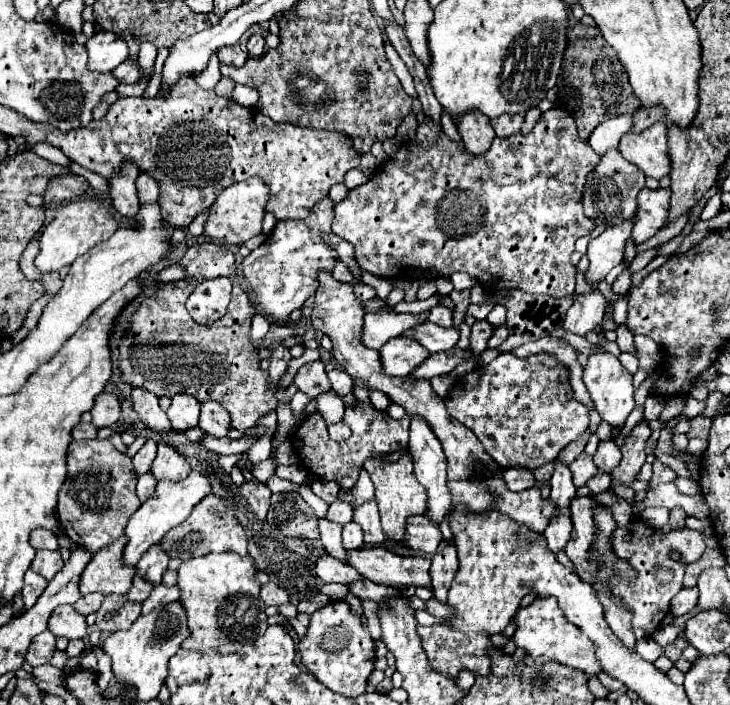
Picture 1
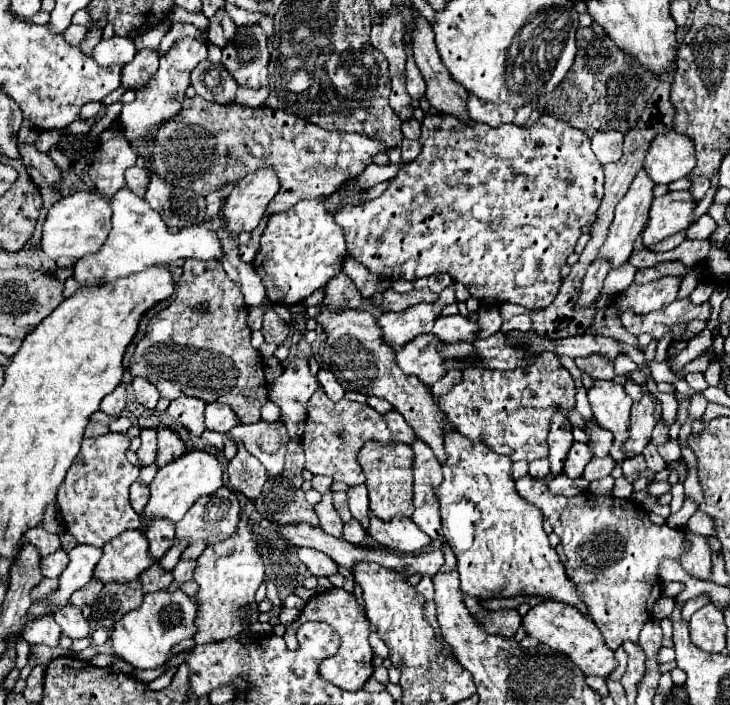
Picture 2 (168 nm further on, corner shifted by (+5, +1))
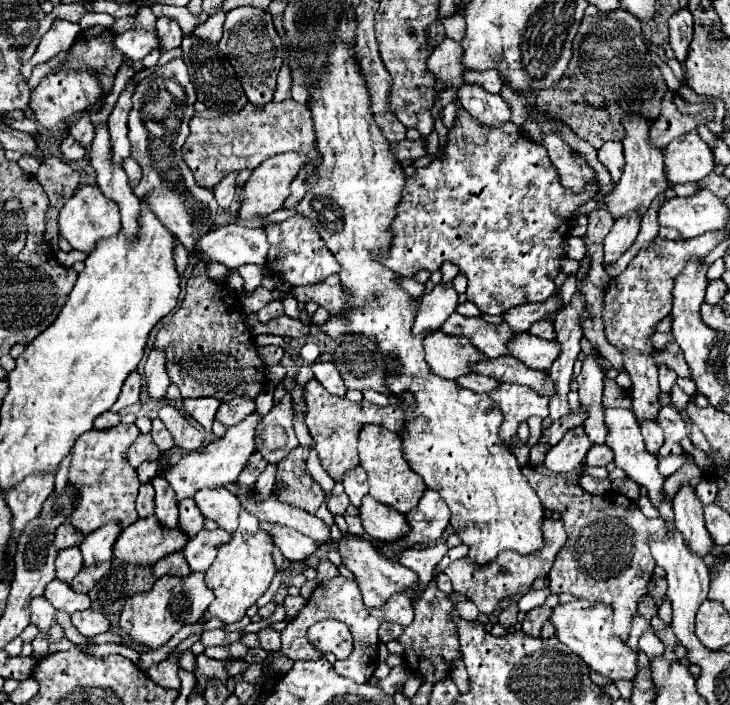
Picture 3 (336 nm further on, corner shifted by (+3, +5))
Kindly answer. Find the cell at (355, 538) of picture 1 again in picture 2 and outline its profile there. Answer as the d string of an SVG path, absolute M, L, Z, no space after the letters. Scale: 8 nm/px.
M350 519L348 523L344 523L344 539L346 539L348 543L360 545L360 543L364 543L364 539L366 539L366 531L362 529L362 525L360 525L356 519Z

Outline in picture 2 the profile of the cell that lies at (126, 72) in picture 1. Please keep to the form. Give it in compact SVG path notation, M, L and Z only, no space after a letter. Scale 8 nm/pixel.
M142 49L142 51L138 51L134 61L130 61L124 67L122 85L126 85L128 89L136 89L136 87L144 85L148 81L148 77L152 77L156 73L158 61L160 61L158 49Z

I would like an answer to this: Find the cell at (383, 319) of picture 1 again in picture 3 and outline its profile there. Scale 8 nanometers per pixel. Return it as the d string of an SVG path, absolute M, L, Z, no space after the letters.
M452 283L436 285L430 293L426 293L420 299L412 333L420 335L426 331L440 329L440 325L450 317L450 313L456 311L456 307L458 307L458 293L452 287Z

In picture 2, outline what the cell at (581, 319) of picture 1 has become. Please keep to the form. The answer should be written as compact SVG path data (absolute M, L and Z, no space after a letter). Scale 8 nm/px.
M596 259L588 267L588 271L586 271L584 279L582 279L582 293L580 293L580 299L576 303L576 309L586 309L586 307L590 307L594 303L594 299L600 295L602 283L604 283L610 269L612 267L610 267L608 259Z

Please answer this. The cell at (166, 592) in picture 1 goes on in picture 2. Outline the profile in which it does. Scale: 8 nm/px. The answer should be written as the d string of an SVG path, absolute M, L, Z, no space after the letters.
M180 559L178 565L174 567L174 583L170 585L168 591L176 591L180 587L180 583L190 581L194 575L194 567L196 567L196 559L188 559L188 561Z

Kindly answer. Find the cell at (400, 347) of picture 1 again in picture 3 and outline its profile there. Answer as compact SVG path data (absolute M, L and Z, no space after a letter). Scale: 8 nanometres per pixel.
M434 331L424 339L426 363L432 373L444 379L456 379L464 373L470 373L470 365L486 359L466 337L446 335Z

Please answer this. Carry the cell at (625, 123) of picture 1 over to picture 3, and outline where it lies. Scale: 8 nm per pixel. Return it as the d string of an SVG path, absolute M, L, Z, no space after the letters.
M608 141L598 149L598 159L608 167L612 181L620 179L620 173L624 169L624 149L622 143L618 141Z

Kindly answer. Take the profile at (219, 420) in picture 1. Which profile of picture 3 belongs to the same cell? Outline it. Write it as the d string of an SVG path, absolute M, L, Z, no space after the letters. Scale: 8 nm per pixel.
M236 397L236 399L220 405L220 409L216 411L216 421L220 421L224 427L232 427L232 425L238 425L240 421L244 421L254 409L256 409L256 403L252 399Z

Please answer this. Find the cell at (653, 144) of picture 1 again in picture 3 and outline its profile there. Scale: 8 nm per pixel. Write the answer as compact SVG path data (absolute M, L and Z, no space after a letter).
M696 131L668 143L664 153L664 173L668 181L690 183L706 177L714 169L714 155Z

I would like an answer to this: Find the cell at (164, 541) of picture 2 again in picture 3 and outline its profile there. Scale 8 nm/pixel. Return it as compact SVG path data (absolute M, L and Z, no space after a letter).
M156 475L152 481L154 489L156 489L156 509L154 515L160 521L162 529L174 529L178 525L178 503L176 497L170 489L170 485L166 483L164 475Z

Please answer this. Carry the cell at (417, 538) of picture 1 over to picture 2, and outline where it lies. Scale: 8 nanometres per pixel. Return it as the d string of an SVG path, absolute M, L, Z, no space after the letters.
M370 513L368 535L382 547L394 549L400 553L416 553L430 545L430 537L422 533L410 517L396 515L390 521L380 521L374 513Z

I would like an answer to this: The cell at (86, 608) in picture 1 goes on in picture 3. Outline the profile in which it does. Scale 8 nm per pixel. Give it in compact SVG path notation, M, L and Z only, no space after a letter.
M100 563L100 565L92 565L88 569L82 569L74 579L72 579L72 589L78 593L88 593L96 581L110 569L110 563Z

